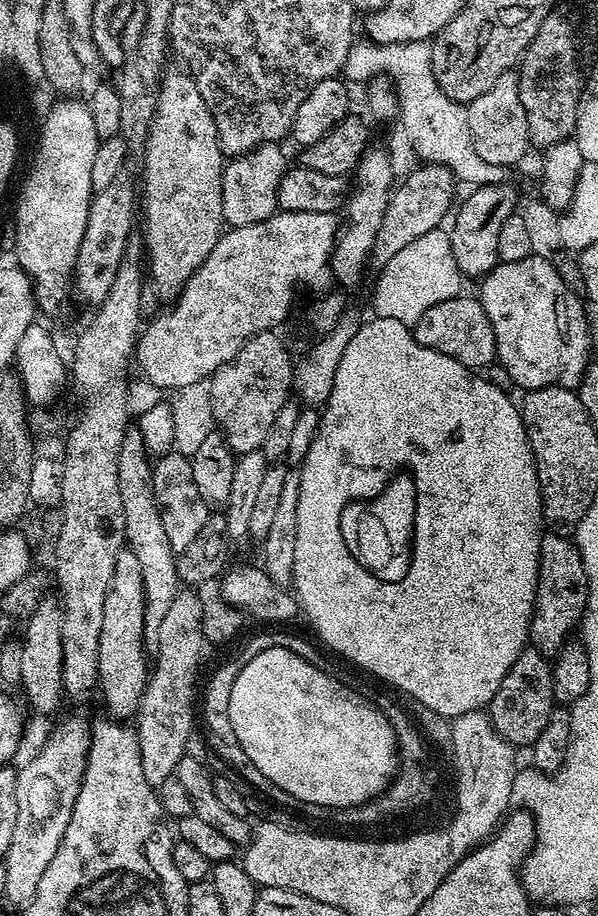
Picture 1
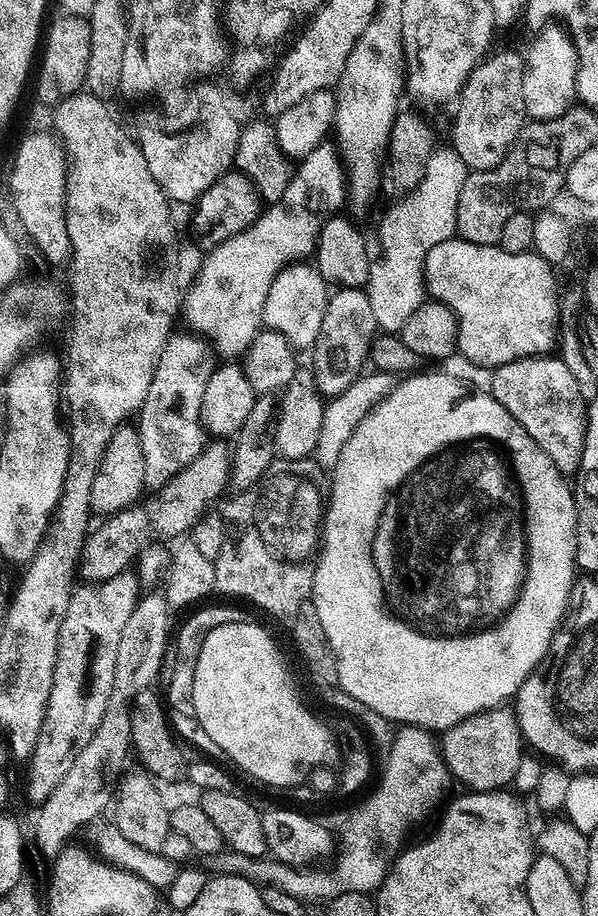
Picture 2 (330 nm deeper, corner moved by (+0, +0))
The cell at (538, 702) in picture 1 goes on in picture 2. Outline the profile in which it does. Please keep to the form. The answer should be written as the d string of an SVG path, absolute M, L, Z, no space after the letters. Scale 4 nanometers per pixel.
M511 707L488 708L474 714L452 728L443 729L439 741L440 754L451 777L461 780L465 789L473 792L498 792L509 787L508 783L520 772L520 759L526 753L524 735Z

